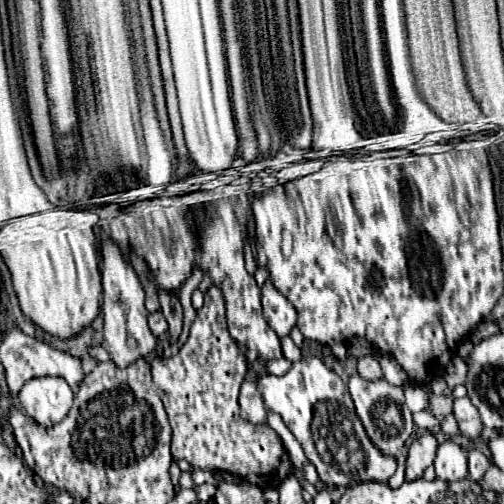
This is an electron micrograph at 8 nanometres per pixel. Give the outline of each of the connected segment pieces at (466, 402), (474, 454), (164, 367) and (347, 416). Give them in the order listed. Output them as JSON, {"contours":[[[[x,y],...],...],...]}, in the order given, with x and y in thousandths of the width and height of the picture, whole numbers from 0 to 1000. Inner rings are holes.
{"contours":[[[[905,790],[901,794],[901,825],[909,833],[909,845],[921,865],[948,869],[956,857],[956,833],[940,802],[933,802],[933,790]]],[[[933,893],[929,897],[929,921],[933,921],[933,952],[952,952],[972,925],[972,913],[952,897],[952,893]]],[[[421,567],[405,583],[405,607],[393,615],[393,627],[381,643],[377,667],[369,683],[357,690],[357,698],[341,710],[310,706],[298,718],[302,726],[302,754],[306,774],[313,778],[317,794],[325,798],[333,837],[341,845],[341,905],[345,913],[373,913],[381,925],[401,933],[448,933],[456,940],[472,940],[488,956],[528,972],[528,968],[552,968],[575,940],[579,940],[579,913],[571,905],[571,893],[563,889],[556,865],[528,841],[500,841],[480,829],[476,821],[476,766],[492,738],[492,714],[480,702],[472,679],[456,667],[452,643],[448,643],[448,603],[444,583]]],[[[603,706],[583,718],[563,746],[548,750],[532,742],[516,750],[508,766],[520,778],[524,802],[560,825],[571,853],[599,881],[607,909],[627,925],[643,964],[690,968],[702,956],[770,956],[786,937],[786,909],[742,885],[702,813],[687,762],[631,706]]]]}

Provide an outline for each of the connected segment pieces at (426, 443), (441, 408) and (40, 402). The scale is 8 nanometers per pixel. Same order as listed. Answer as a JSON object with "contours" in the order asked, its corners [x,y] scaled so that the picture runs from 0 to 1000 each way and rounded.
{"contours":[[[[845,857],[841,865],[833,865],[829,873],[817,877],[817,885],[810,893],[810,909],[806,909],[806,952],[810,956],[837,948],[841,933],[849,925],[857,925],[865,889],[869,889],[869,873],[853,857]]],[[[857,782],[853,817],[857,817],[865,829],[877,833],[885,821],[897,817],[897,790],[893,790],[893,786],[861,786],[861,782]]],[[[87,746],[75,754],[56,754],[36,790],[60,829],[83,845],[107,845],[123,837],[143,810],[147,778],[131,754]]]]}

